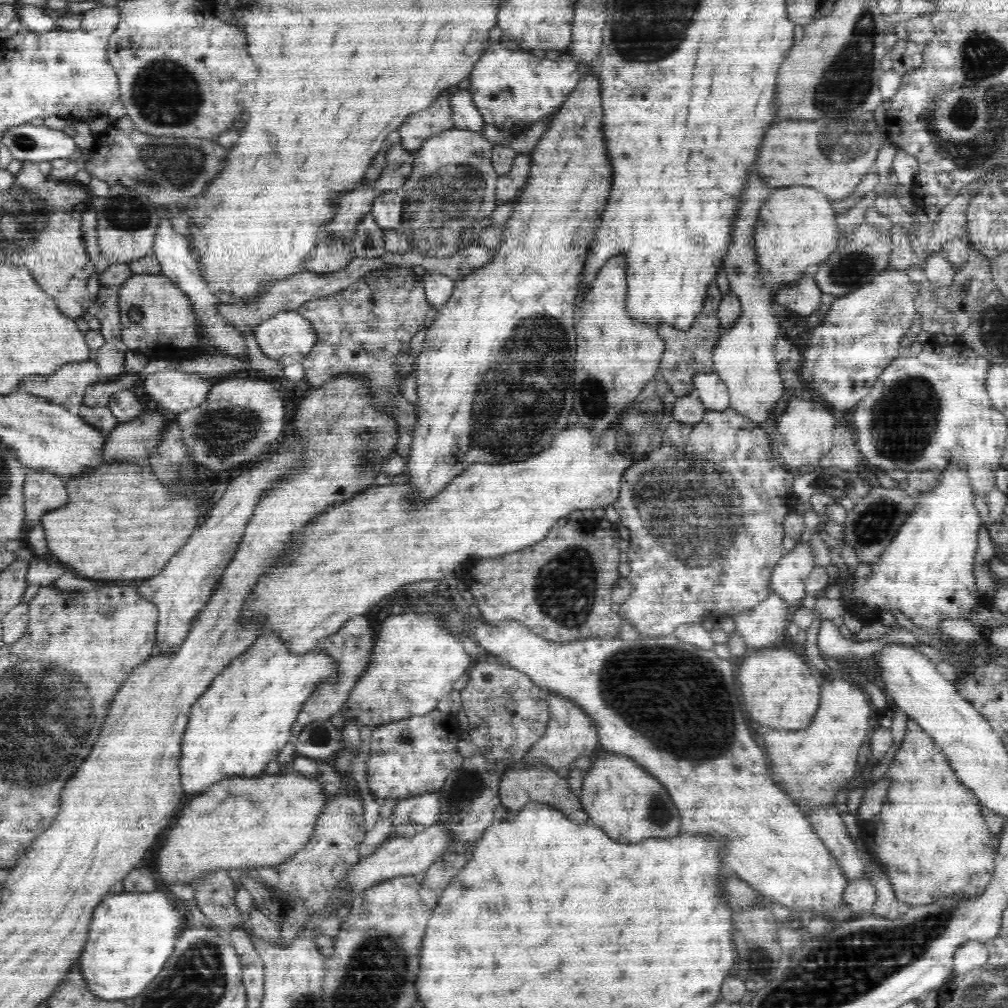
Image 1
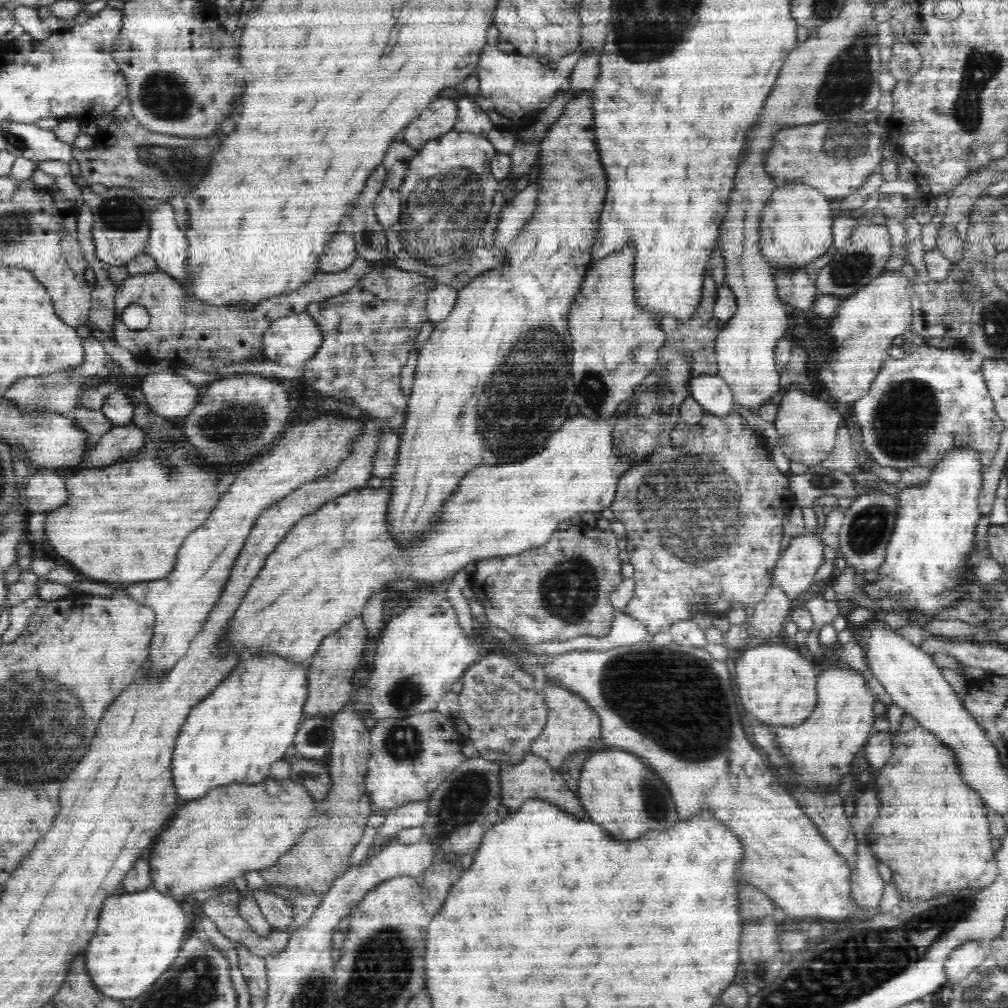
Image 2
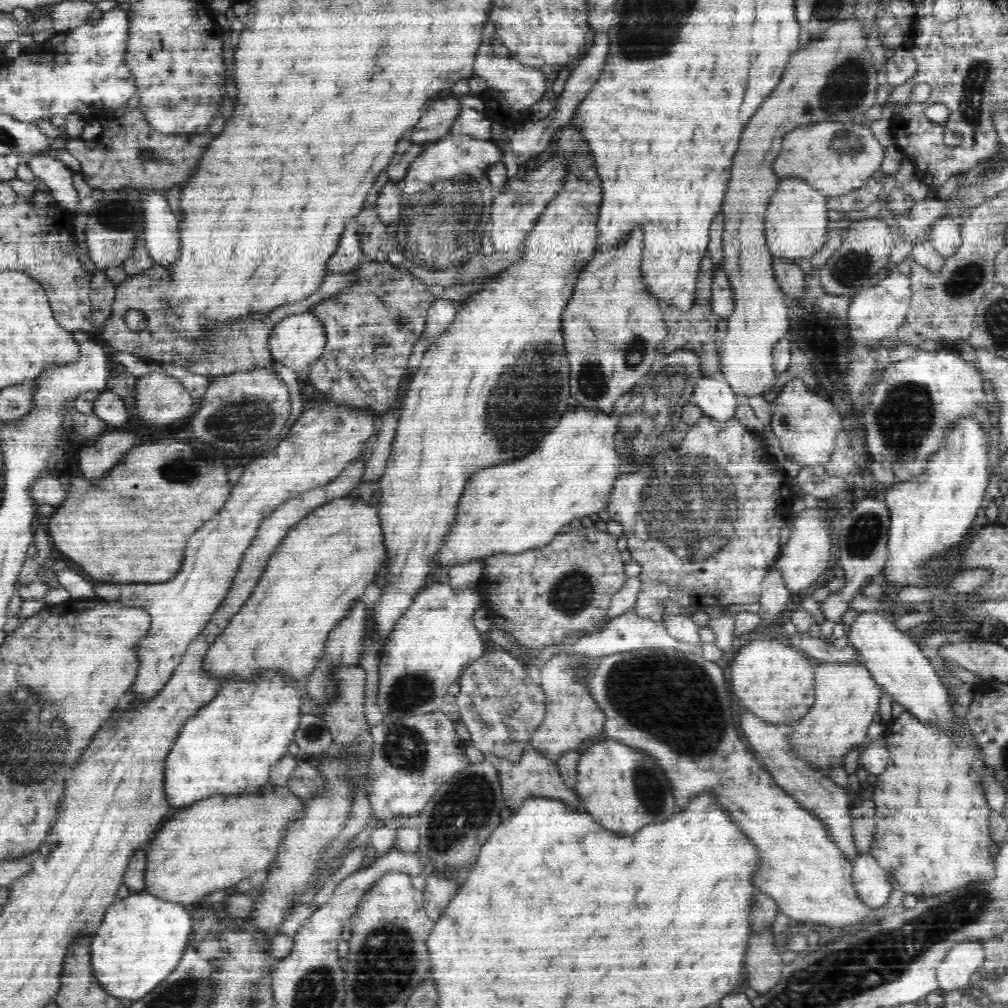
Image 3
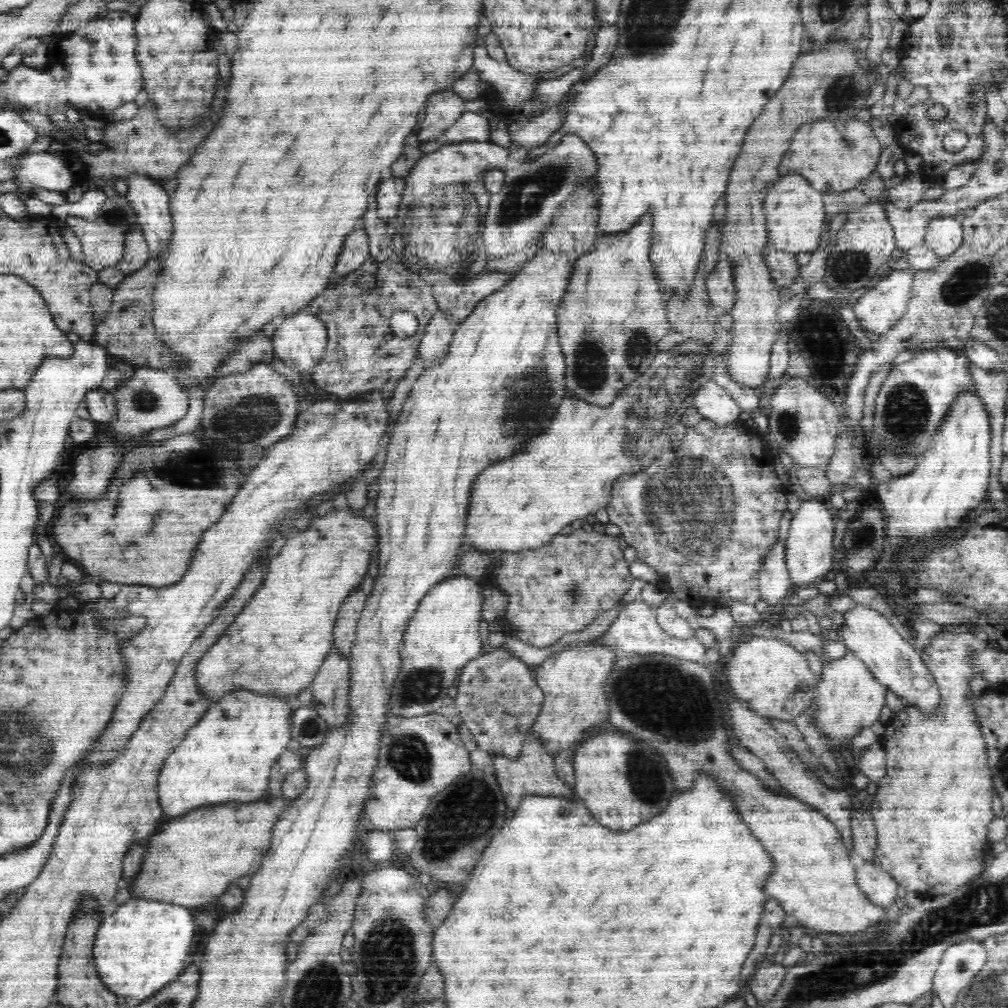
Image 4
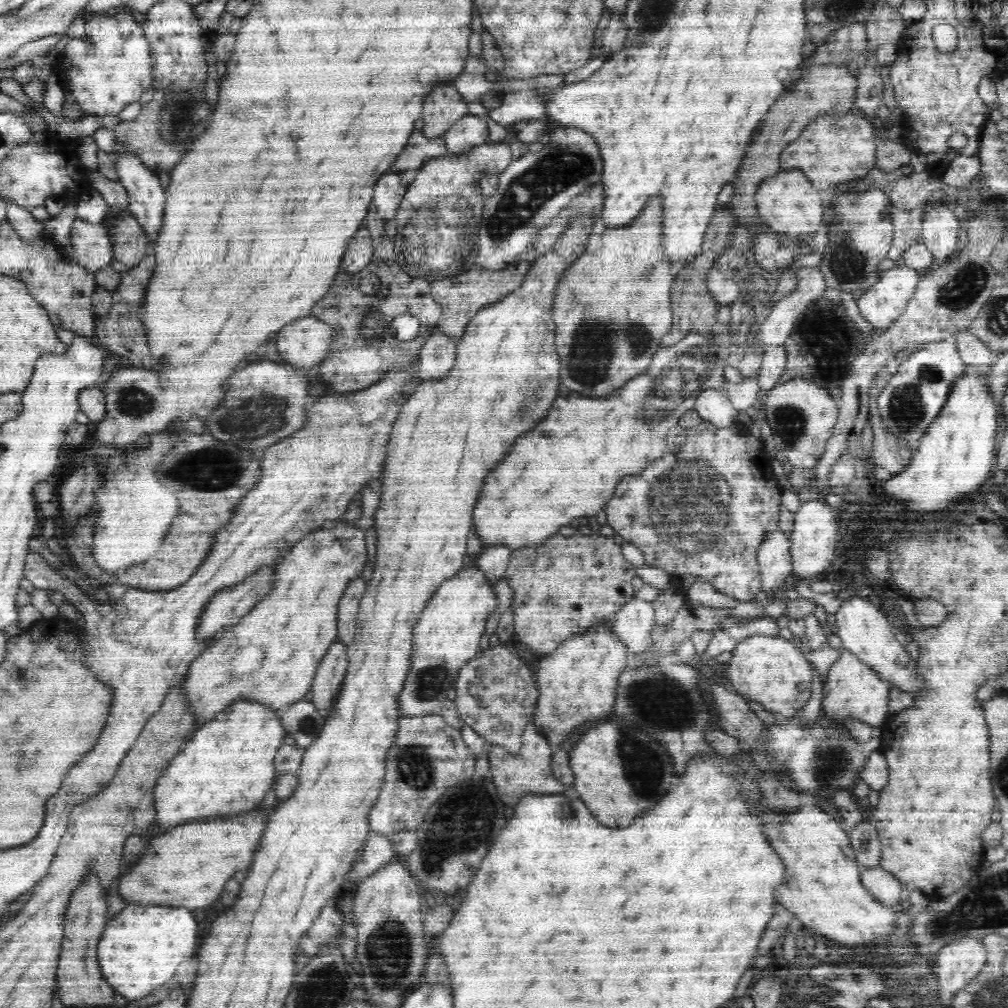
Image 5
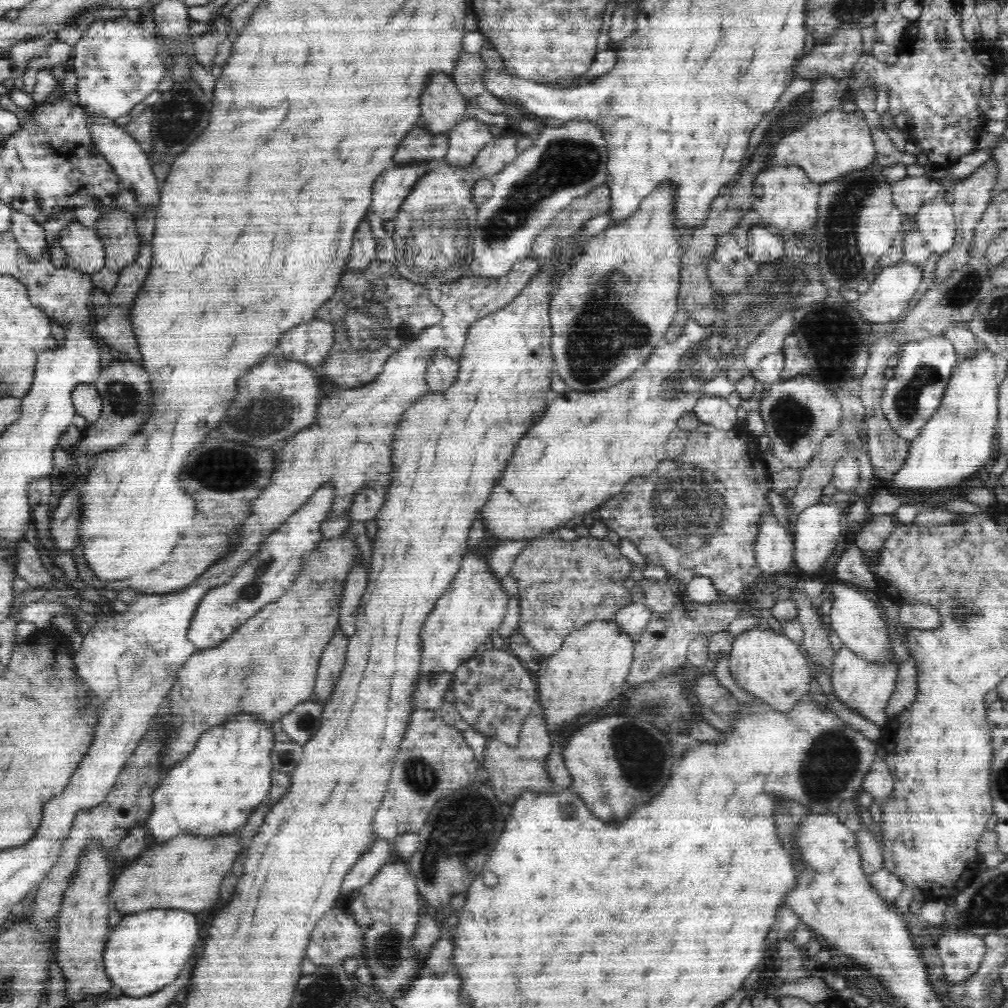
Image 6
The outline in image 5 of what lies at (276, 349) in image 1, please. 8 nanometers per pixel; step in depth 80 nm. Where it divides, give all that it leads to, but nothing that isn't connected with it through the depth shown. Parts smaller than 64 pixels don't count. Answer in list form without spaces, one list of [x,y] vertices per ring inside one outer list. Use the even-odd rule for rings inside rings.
[[[315,316],[288,324],[278,336],[276,346],[282,362],[306,371],[326,358],[331,344],[331,327]]]

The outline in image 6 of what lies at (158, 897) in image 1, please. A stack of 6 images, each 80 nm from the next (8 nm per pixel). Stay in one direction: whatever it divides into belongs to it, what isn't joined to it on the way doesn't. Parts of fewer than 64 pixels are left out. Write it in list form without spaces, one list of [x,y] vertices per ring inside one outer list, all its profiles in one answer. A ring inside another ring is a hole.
[[[152,908],[134,912],[134,914],[123,915],[124,920],[119,922],[110,932],[106,946],[104,946],[103,956],[106,964],[106,972],[114,984],[122,988],[126,996],[146,996],[148,992],[156,992],[168,984],[172,984],[188,958],[194,954],[194,948],[198,944],[198,922],[194,918],[194,913],[180,909]]]

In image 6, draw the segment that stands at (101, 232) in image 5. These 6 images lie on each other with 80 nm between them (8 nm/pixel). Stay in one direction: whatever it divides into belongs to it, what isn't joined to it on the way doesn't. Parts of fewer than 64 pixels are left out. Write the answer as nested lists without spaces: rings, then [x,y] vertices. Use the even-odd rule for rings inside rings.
[[[71,222],[62,229],[57,242],[66,252],[70,267],[92,274],[105,266],[105,245],[95,228]]]

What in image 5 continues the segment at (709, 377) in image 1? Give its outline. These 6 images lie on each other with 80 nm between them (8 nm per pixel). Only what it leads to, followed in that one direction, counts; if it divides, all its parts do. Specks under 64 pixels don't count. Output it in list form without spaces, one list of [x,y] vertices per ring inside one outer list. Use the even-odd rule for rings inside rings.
[[[708,388],[699,392],[693,408],[704,421],[718,428],[728,428],[737,421],[739,410],[733,407],[726,390]]]

